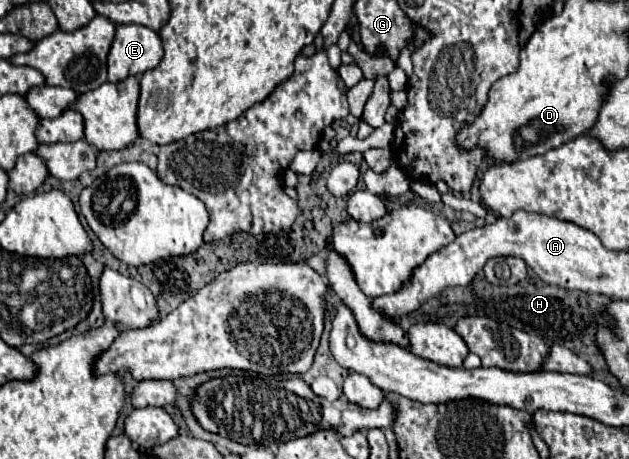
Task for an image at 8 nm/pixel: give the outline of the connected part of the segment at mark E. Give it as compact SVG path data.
M116 27L116 39L108 55L108 81L120 83L130 75L154 69L164 57L162 39L148 27Z

